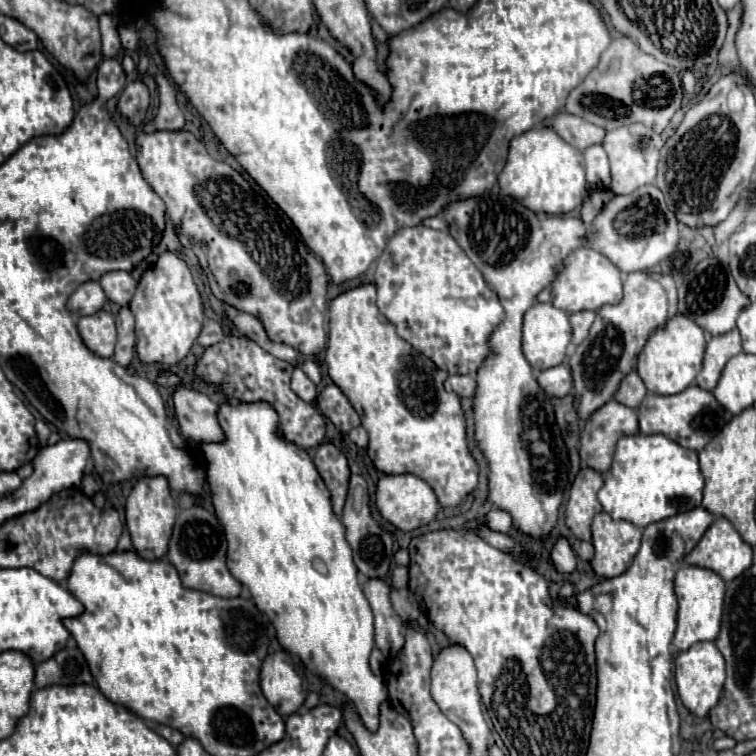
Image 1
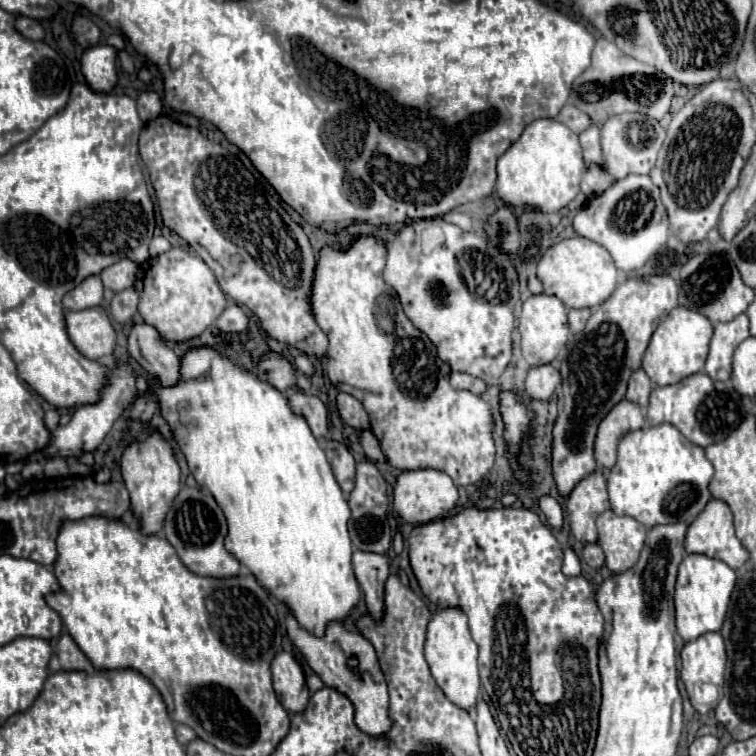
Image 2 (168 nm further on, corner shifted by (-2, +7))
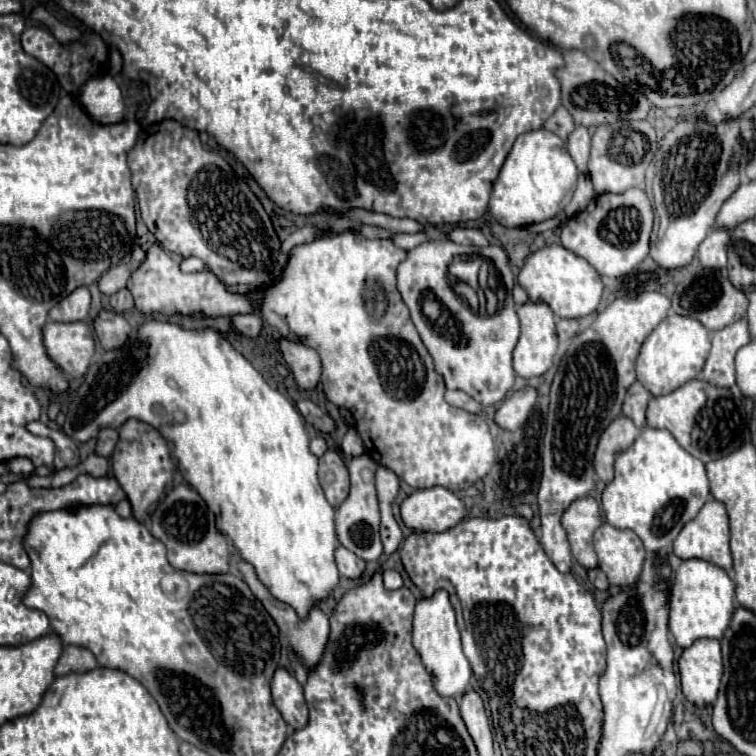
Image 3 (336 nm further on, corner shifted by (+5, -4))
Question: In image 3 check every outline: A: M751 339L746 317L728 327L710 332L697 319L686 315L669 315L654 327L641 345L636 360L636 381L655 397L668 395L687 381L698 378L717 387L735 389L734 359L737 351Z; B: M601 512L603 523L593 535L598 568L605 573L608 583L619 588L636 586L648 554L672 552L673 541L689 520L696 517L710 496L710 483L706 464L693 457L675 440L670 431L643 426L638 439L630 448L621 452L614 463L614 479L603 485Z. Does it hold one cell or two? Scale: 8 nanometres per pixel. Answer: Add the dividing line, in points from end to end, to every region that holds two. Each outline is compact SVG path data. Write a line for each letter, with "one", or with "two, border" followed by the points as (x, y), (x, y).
A: two, border (712, 332), (712, 343), (700, 371), (700, 377)
B: two, border (604, 521), (618, 528), (629, 529), (642, 542), (647, 554)

